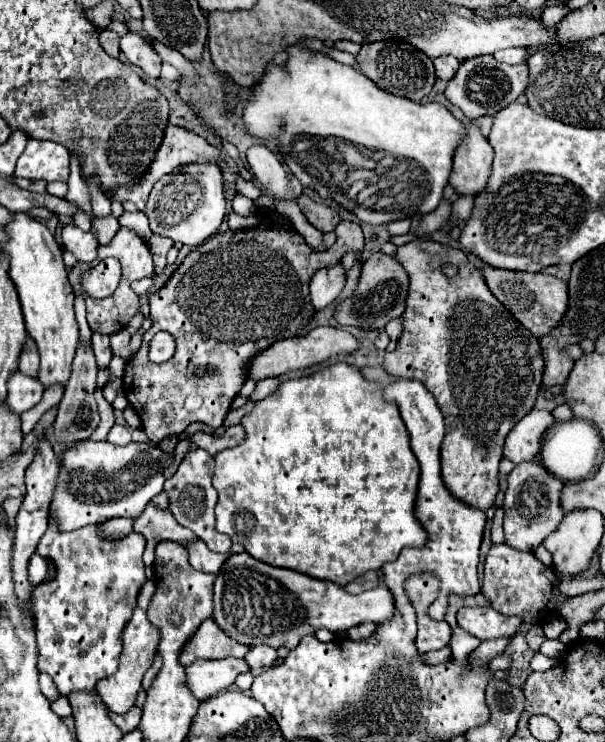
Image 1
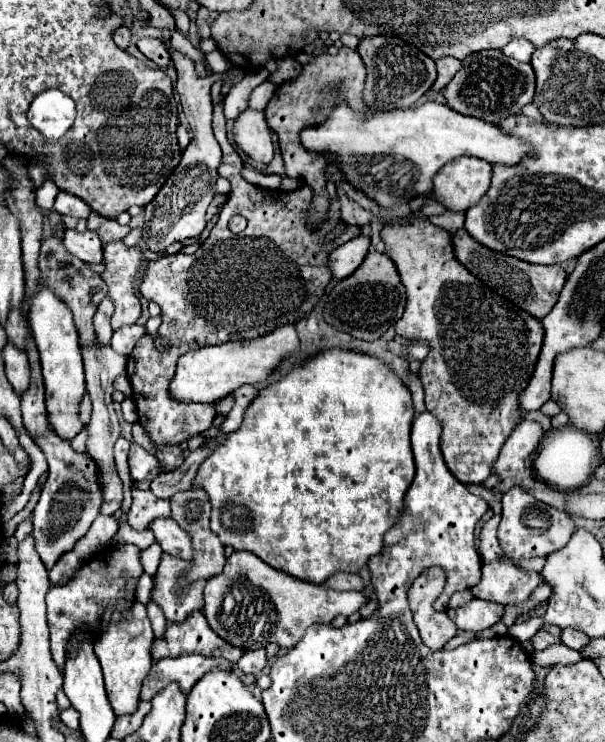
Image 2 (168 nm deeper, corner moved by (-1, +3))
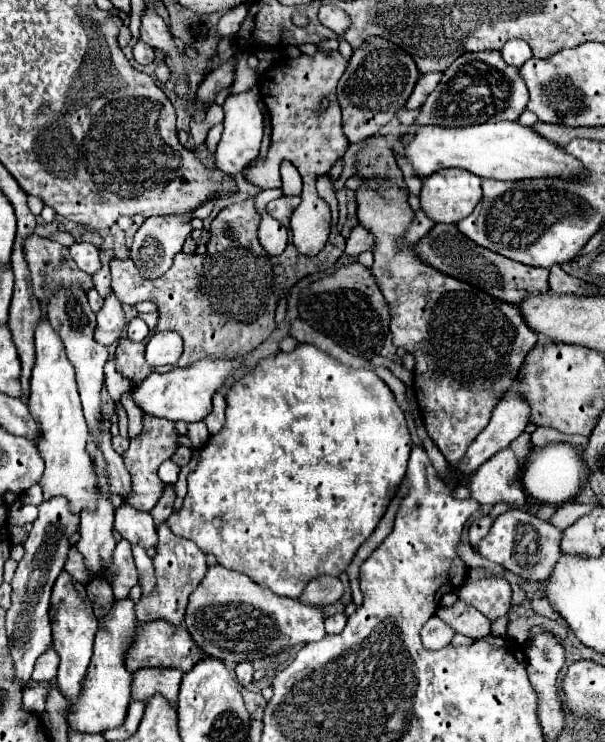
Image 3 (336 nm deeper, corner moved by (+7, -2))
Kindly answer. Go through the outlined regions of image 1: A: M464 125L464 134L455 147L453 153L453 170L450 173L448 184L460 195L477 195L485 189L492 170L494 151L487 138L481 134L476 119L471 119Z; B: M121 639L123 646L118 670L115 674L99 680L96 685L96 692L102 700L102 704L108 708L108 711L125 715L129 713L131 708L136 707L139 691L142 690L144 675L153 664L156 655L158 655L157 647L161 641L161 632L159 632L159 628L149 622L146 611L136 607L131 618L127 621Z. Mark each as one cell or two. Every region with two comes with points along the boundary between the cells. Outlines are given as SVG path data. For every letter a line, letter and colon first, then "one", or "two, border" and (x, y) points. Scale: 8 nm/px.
A: one
B: one

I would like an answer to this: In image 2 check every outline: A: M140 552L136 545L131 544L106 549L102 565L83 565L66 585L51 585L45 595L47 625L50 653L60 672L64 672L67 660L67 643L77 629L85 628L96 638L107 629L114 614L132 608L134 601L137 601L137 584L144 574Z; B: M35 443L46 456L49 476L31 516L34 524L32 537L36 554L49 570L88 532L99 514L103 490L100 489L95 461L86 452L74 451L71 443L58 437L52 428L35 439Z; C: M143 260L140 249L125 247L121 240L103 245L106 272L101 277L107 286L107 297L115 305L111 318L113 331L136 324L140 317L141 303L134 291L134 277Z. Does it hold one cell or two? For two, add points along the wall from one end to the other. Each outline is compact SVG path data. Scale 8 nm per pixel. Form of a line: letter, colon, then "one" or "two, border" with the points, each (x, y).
A: one
B: one
C: one

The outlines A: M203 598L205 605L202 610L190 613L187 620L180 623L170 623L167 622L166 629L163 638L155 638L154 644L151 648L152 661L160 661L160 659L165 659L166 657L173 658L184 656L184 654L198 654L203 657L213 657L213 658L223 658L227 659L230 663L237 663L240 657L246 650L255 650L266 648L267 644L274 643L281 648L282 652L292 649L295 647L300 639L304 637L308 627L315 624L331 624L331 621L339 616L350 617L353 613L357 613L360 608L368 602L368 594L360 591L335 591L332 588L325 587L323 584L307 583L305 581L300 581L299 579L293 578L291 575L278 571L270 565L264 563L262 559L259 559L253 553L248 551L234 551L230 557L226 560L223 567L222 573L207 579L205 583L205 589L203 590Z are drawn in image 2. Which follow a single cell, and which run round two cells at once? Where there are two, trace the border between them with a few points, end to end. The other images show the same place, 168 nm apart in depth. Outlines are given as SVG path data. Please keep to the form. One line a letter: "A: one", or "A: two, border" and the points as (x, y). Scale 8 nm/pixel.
A: two, border (202, 610), (201, 612), (207, 624), (219, 636), (230, 644), (244, 650)

